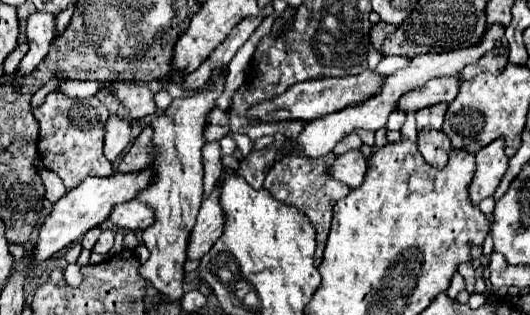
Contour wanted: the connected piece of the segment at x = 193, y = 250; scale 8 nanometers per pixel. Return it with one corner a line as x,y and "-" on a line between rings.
218,181
214,191
202,199
198,221
194,225
188,243
188,259
200,259
202,255
206,255
222,235
224,223
226,219
220,207
220,181

